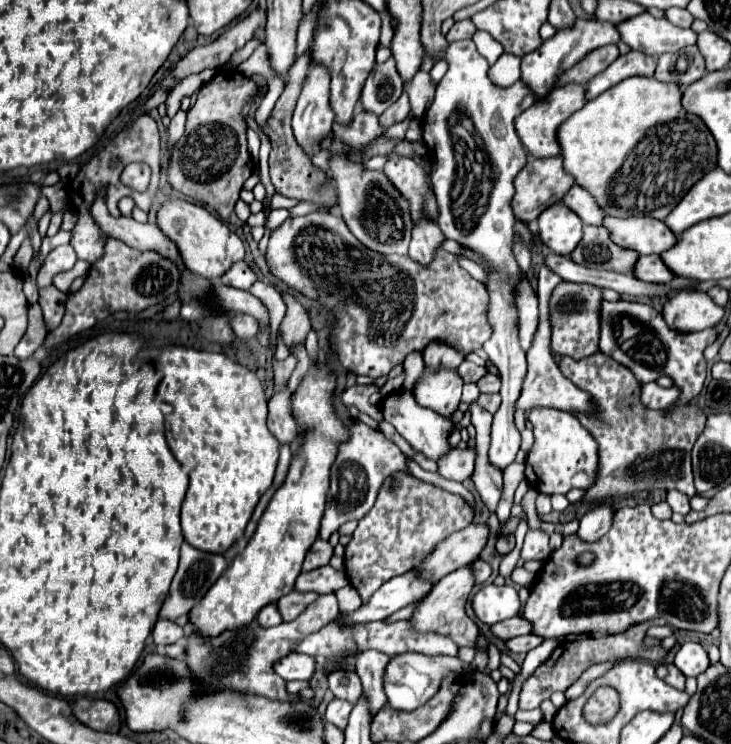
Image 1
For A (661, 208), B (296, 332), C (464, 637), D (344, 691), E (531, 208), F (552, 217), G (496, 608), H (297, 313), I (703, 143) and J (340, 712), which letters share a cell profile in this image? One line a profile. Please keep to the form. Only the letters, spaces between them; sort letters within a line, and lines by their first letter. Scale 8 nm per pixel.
A I
B H
C
D
E
F
G
J

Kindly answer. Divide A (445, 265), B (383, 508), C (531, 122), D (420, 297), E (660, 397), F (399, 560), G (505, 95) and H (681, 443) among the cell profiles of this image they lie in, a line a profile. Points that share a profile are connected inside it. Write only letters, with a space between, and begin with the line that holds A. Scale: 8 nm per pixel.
A D
B F
C
E
G
H

